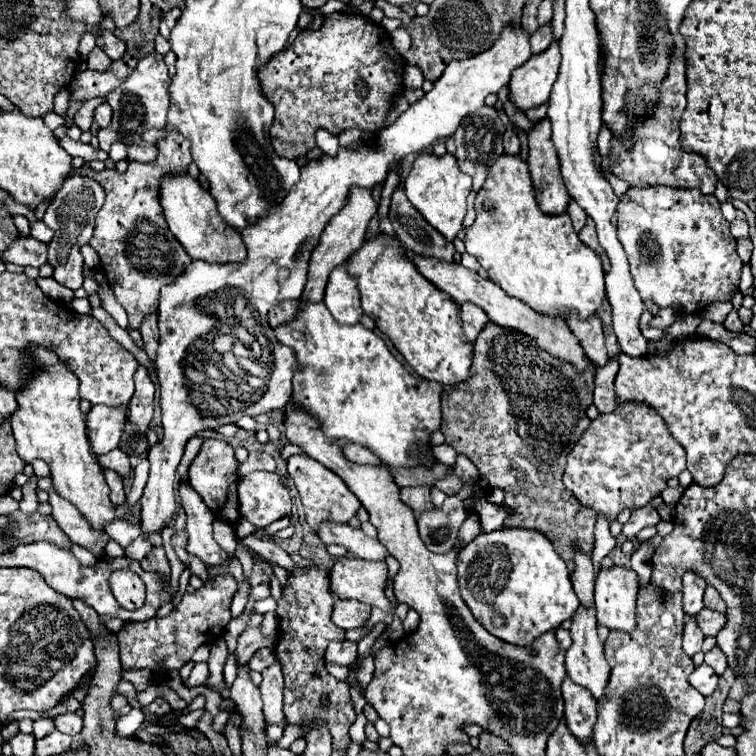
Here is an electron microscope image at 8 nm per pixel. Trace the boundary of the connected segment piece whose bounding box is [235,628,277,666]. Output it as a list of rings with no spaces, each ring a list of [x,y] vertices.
[[[247,628],[241,636],[239,636],[239,642],[237,642],[237,652],[235,652],[235,658],[237,658],[237,664],[247,664],[247,660],[261,648],[275,648],[277,644],[277,638],[275,636],[265,636],[259,628]]]

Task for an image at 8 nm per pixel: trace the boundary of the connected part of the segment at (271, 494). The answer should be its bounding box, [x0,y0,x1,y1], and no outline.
[237,472,291,529]

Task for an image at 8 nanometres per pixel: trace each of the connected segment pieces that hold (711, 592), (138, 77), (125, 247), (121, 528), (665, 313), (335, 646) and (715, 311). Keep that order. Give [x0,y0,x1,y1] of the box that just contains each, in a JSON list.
[[705,586,725,612],[99,52,171,152],[69,124,191,328],[105,520,141,548],[649,308,676,331],[325,640,357,666],[703,302,733,322]]

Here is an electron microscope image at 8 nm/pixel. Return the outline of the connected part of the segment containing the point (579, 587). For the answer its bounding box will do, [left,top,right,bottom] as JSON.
[571,550,595,608]

